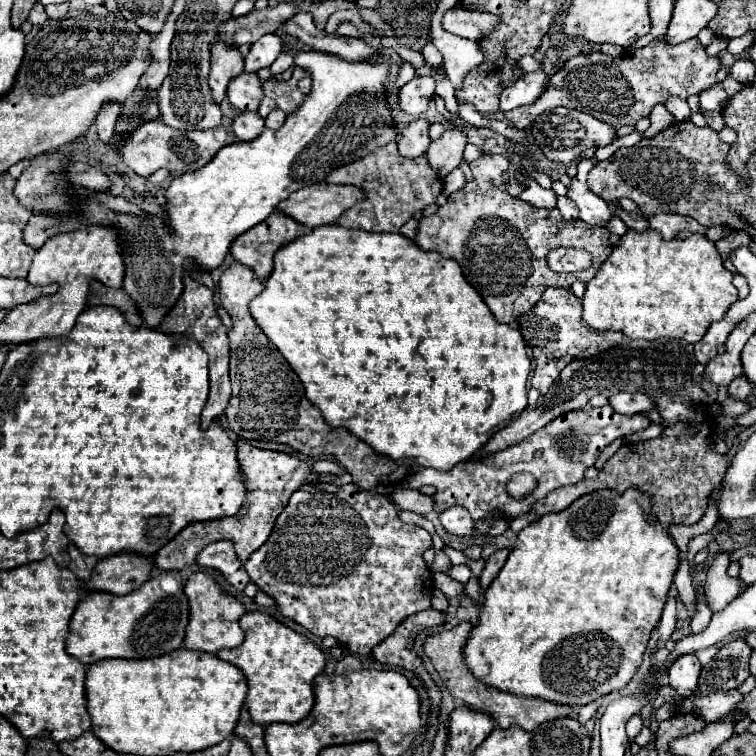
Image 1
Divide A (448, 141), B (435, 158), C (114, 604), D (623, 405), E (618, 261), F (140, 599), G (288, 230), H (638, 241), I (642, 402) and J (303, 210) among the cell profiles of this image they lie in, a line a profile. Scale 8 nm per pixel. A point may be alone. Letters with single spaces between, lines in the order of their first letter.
A B
C F
D I
E H
G
J

